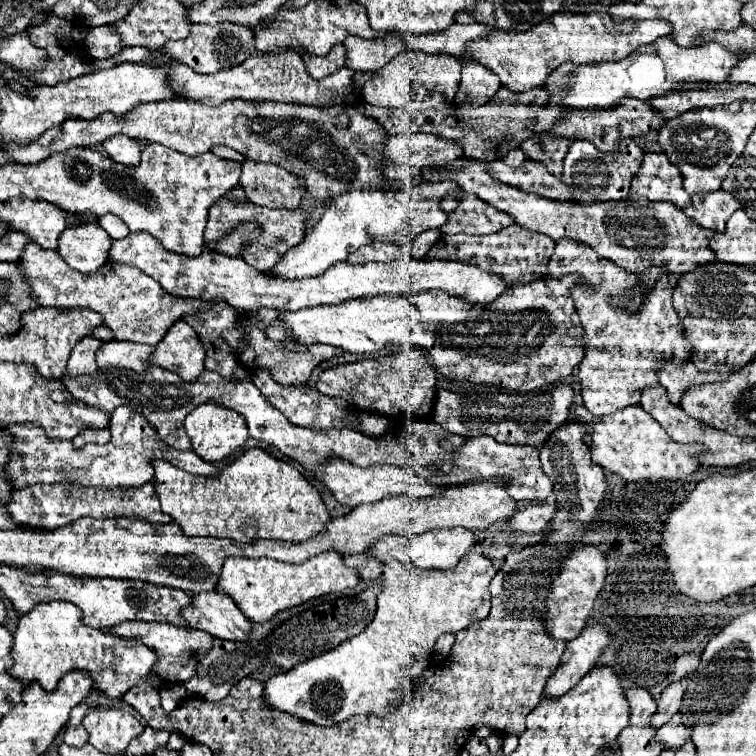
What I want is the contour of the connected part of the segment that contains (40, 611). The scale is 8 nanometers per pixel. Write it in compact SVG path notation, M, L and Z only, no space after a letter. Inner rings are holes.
M44 602L22 614L14 632L12 658L12 676L30 682L36 680L46 690L54 690L60 676L70 670L88 670L94 678L94 688L108 698L118 698L128 692L158 662L158 654L140 640L124 638L112 634L110 630L84 626L82 610L70 602Z

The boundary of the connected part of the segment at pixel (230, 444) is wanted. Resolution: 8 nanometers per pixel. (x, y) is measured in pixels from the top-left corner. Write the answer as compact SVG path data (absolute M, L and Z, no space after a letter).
M208 400L200 406L196 406L184 420L184 428L192 440L192 450L206 462L218 462L218 460L224 460L228 458L230 454L234 454L248 438L248 432L246 432L246 420L236 414L234 410L230 408L224 408L222 404L214 402L214 400Z

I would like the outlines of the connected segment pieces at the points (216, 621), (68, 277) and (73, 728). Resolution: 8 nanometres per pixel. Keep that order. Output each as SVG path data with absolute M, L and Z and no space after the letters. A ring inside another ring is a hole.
M220 590L192 594L192 604L184 606L180 614L192 628L210 632L216 638L248 640L248 618L236 608L234 600Z
M32 242L26 244L24 254L14 264L20 268L26 284L30 284L32 298L40 306L56 306L60 310L94 310L102 316L104 326L112 330L116 340L132 340L156 346L176 320L180 320L184 314L196 312L196 308L204 308L204 300L176 298L168 294L154 278L128 264L104 264L92 274L82 274L72 270L56 250L44 250Z
M78 704L78 706L72 708L70 720L68 720L68 726L66 726L66 732L64 732L64 744L76 746L76 748L82 748L82 746L88 744L88 732L82 726L84 712L86 712L84 704Z

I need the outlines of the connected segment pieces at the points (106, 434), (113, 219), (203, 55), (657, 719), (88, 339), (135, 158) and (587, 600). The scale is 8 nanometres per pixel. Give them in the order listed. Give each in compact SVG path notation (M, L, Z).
M84 428L72 442L76 446L94 442L94 444L106 444L110 440L110 430L108 428Z
M116 214L102 216L102 218L98 220L98 224L100 224L100 226L108 232L108 236L110 236L110 238L114 238L114 240L124 238L124 236L128 236L128 234L130 234L130 230L128 230L128 226L124 224L124 220L120 220Z
M218 22L214 26L210 24L194 24L190 30L190 36L186 40L168 42L162 48L156 48L152 52L160 52L164 56L172 56L180 60L182 64L190 66L198 74L214 74L224 68L232 68L240 64L244 58L254 54L254 34L246 26L234 24L234 22Z
M676 680L676 682L672 682L672 684L666 686L666 690L662 692L662 696L658 700L658 710L656 710L654 718L652 718L652 726L654 728L664 726L666 722L670 722L670 718L676 712L680 712L680 704L682 704L684 692L686 692L684 680Z
M84 336L84 340L76 342L76 346L72 348L72 354L68 358L66 376L70 376L70 378L94 376L98 372L96 348L100 348L100 340L94 336Z
M114 136L114 138L108 138L104 146L108 156L124 166L136 166L140 162L140 146L134 138Z
M580 546L560 568L560 576L554 580L552 592L546 600L546 628L556 640L572 640L576 638L582 628L586 626L586 620L590 616L590 610L594 606L596 596L600 594L604 580L606 580L606 570L608 570L608 560L604 552L598 546Z

